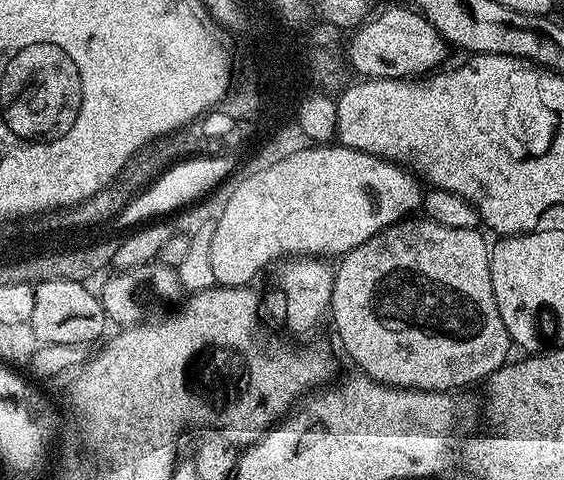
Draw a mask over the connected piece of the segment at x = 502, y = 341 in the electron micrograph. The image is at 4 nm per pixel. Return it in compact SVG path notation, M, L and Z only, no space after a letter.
M408 217L398 223L393 224L391 227L385 228L383 231L378 231L373 237L369 237L369 241L365 241L361 245L357 245L349 252L349 254L342 256L338 260L337 266L334 268L335 280L333 281L333 297L331 298L331 309L329 312L330 322L335 322L335 331L339 334L339 343L343 346L343 351L356 363L358 370L362 374L367 375L370 379L375 379L379 383L385 383L388 387L406 387L417 391L450 391L454 392L455 387L463 387L466 383L475 383L486 380L493 372L498 371L504 363L508 362L509 355L507 350L512 350L513 344L507 330L505 329L505 321L501 321L501 313L497 309L497 297L493 297L493 281L491 280L491 247L489 243L483 240L484 232L482 230L470 227L469 229L449 229L449 225L437 225L432 219L426 217Z

